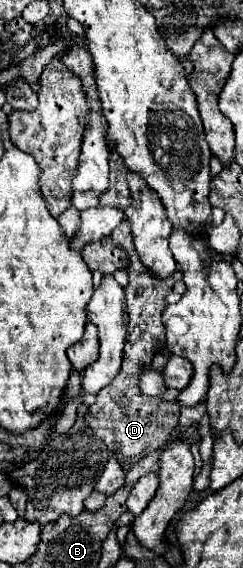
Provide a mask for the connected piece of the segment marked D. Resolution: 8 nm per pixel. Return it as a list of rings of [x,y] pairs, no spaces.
[[[123,220],[111,234],[111,238],[121,244],[129,256],[129,286],[125,288],[127,296],[127,314],[129,314],[129,324],[127,324],[127,340],[125,340],[125,354],[123,354],[123,366],[121,372],[115,376],[111,384],[107,384],[99,394],[97,402],[89,406],[89,412],[85,414],[85,422],[89,422],[89,428],[105,442],[105,446],[123,456],[147,456],[155,452],[159,446],[167,444],[169,438],[177,432],[179,426],[179,404],[177,400],[173,402],[163,402],[155,396],[143,396],[139,392],[137,380],[141,376],[141,366],[151,364],[151,356],[165,348],[165,328],[161,322],[161,312],[165,310],[167,302],[165,296],[173,288],[173,284],[181,278],[181,272],[175,272],[173,276],[161,280],[153,276],[139,260],[135,248],[133,248],[133,238],[129,232],[129,222]]]

